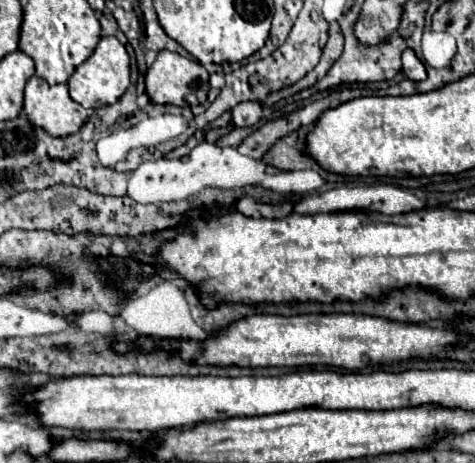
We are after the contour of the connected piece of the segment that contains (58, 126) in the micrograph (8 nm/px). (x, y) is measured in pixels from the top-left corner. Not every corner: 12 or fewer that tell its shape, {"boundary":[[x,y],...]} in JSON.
{"boundary":[[30,77],[24,91],[28,121],[66,137],[90,111],[72,101],[68,85]]}

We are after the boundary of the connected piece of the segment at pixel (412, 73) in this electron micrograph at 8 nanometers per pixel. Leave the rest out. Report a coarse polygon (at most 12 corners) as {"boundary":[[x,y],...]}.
{"boundary":[[412,49],[402,53],[402,73],[412,81],[426,79],[424,63]]}

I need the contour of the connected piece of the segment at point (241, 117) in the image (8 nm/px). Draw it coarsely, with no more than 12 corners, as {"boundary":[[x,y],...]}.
{"boundary":[[244,101],[232,111],[234,127],[252,127],[262,117],[258,101]]}

